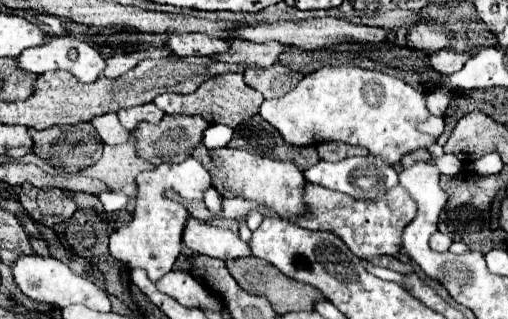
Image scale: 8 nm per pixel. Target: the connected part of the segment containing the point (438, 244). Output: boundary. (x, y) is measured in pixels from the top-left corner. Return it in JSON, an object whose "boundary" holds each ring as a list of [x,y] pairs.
{"boundary":[[[436,232],[436,234],[430,238],[430,248],[436,250],[436,252],[444,252],[444,250],[448,250],[450,244],[452,244],[452,238],[446,236],[446,234],[442,234],[442,232]]]}

